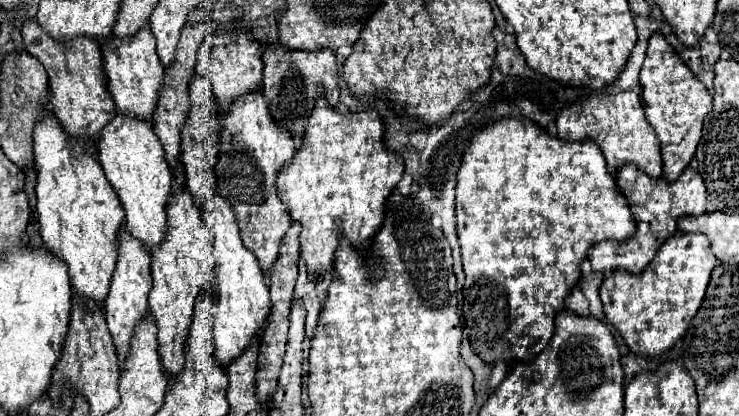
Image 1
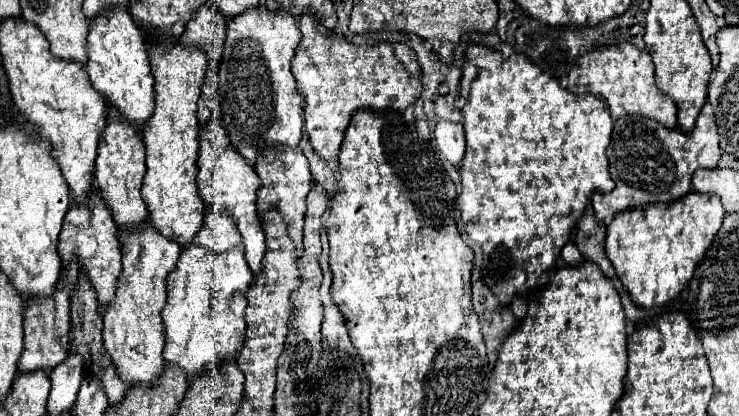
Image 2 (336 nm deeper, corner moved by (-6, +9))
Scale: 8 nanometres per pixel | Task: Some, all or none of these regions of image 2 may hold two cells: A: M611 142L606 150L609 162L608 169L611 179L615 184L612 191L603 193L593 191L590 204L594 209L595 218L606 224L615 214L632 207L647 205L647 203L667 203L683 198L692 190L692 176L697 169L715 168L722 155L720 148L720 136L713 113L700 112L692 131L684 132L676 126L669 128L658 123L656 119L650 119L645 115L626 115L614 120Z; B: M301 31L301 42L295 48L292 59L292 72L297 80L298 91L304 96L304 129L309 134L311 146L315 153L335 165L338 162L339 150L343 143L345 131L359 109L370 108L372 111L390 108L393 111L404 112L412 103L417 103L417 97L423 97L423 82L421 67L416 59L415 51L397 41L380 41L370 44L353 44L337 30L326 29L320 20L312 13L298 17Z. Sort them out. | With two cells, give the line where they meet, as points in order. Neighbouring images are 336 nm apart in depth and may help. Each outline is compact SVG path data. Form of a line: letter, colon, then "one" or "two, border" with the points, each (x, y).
A: one
B: one

